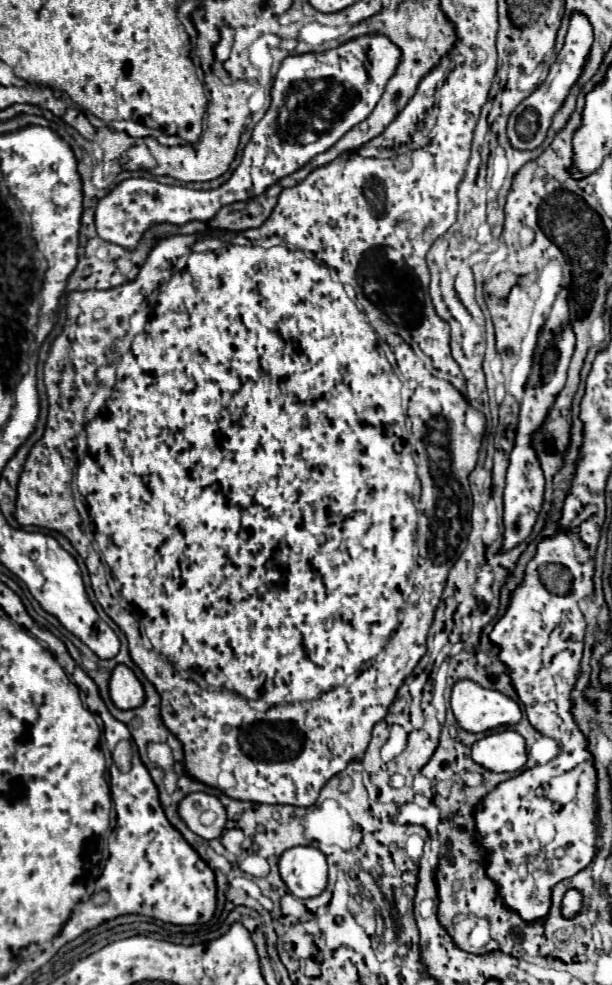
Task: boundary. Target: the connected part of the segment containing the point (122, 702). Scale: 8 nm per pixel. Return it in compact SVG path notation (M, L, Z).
M116 665L110 679L110 697L118 709L136 709L144 703L144 687L126 665Z

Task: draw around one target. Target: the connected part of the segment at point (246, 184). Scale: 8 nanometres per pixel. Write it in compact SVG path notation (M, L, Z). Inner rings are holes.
M362 35L324 53L306 53L306 55L286 57L274 79L272 105L266 111L266 115L260 119L260 123L254 127L252 139L244 147L242 163L236 167L232 177L222 187L212 189L212 191L194 191L184 185L162 185L152 179L126 179L114 191L110 191L104 199L100 199L96 207L96 217L94 217L98 235L104 241L110 241L114 245L120 245L132 251L138 247L140 237L152 225L172 223L180 227L190 221L210 221L216 217L218 209L222 209L224 205L232 205L236 201L252 199L252 195L260 195L260 191L266 191L272 183L298 171L312 157L330 149L354 125L362 123L380 101L384 93L384 85L394 75L398 61L400 61L400 49L392 45L388 37L384 35Z

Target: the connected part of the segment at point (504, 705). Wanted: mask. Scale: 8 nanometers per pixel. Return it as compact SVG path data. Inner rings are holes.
M464 679L452 687L452 711L458 725L470 733L488 731L502 725L516 725L522 719L520 705L500 691L490 691Z

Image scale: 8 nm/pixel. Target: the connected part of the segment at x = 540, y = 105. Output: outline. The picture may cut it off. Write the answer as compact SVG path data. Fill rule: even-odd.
M574 13L572 21L570 21L568 35L566 35L566 43L564 43L562 51L558 53L556 63L550 67L550 73L548 73L546 81L530 97L526 97L512 111L512 115L508 119L508 141L510 141L510 145L514 149L532 151L532 149L536 149L536 147L540 147L544 143L554 115L560 111L560 107L564 105L564 99L570 95L572 87L576 85L578 77L582 75L582 71L586 67L592 41L594 41L594 37L592 37L592 27L590 27L588 19L584 15L580 15L580 13Z

